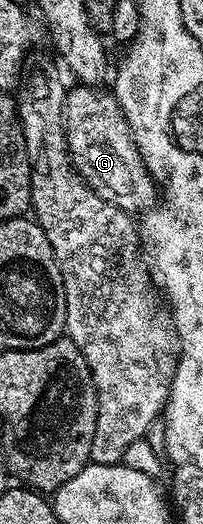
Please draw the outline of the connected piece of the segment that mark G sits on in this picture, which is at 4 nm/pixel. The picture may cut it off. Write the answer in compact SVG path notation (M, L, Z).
M73 86L67 88L67 97L63 103L63 127L67 129L67 149L71 152L71 163L79 177L94 190L102 200L108 200L128 214L142 214L157 204L157 185L143 165L141 154L135 145L133 134L129 130L127 120L119 103L110 91L99 92L95 86Z

